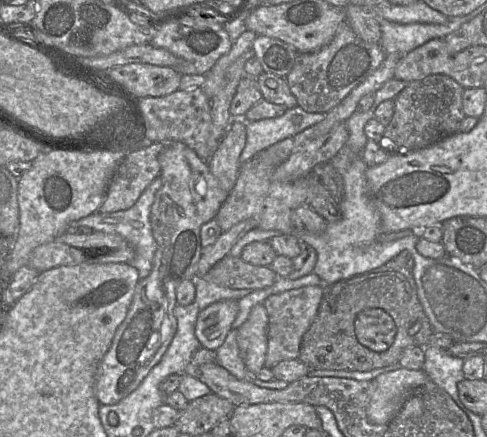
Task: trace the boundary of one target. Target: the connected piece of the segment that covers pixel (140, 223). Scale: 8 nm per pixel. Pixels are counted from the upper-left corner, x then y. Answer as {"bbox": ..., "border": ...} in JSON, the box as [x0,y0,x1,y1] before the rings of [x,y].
{"bbox":[70,175,162,279],"border":[[[159,175],[147,186],[136,203],[129,209],[115,212],[94,212],[72,222],[70,228],[86,226],[92,228],[94,231],[120,235],[134,248],[135,256],[129,264],[138,270],[140,279],[143,279],[152,271],[154,255],[157,250],[157,243],[151,228],[150,214],[155,193],[161,186],[162,178]]]}

